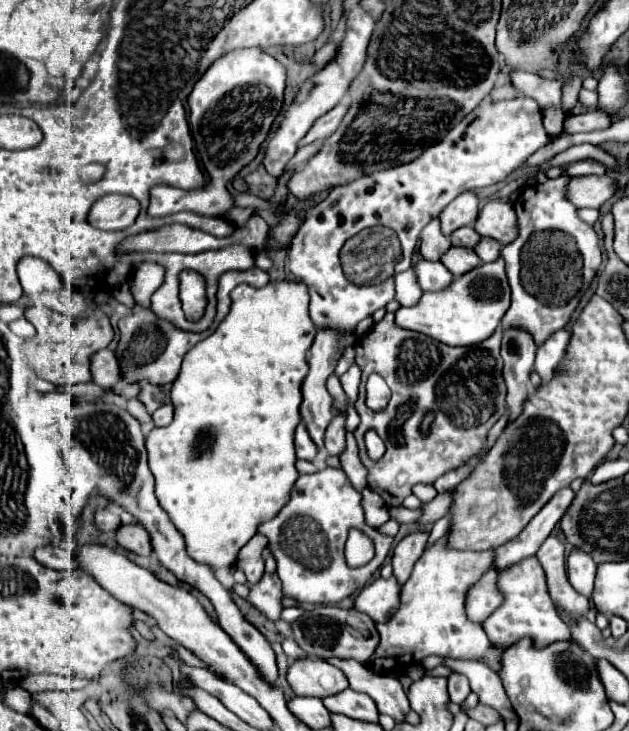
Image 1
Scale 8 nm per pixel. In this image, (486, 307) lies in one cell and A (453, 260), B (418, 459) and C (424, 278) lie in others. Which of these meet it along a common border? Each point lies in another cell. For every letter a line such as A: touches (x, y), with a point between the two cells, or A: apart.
A: touches (468, 271)
B: touches (441, 341)
C: touches (440, 289)

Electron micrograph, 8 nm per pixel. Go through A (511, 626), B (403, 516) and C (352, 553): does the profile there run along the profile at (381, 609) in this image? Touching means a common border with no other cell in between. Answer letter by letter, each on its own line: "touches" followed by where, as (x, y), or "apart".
A: apart
B: apart
C: apart

